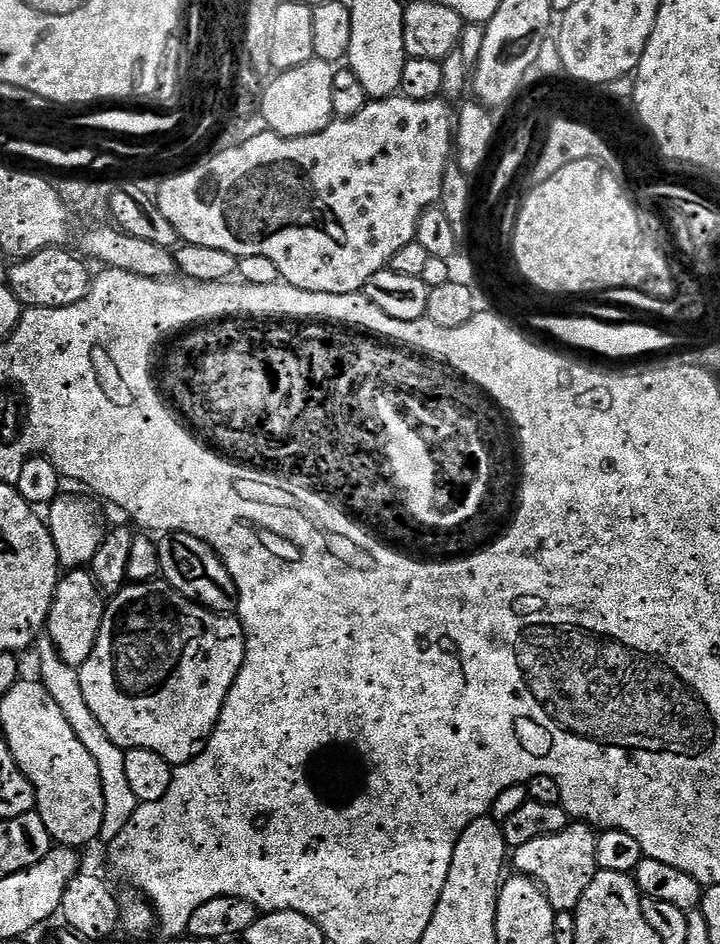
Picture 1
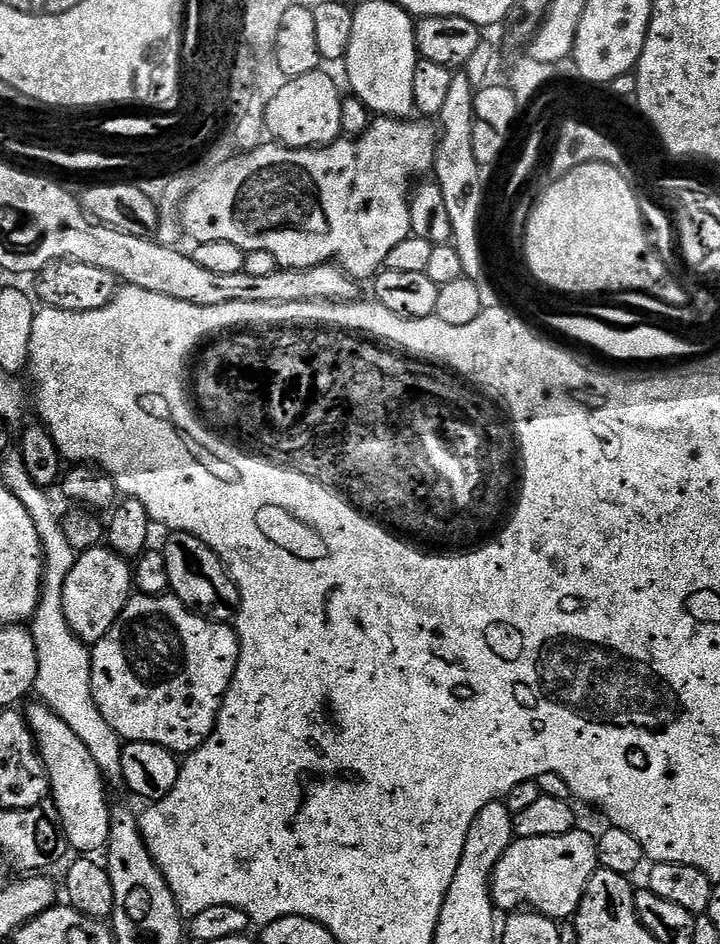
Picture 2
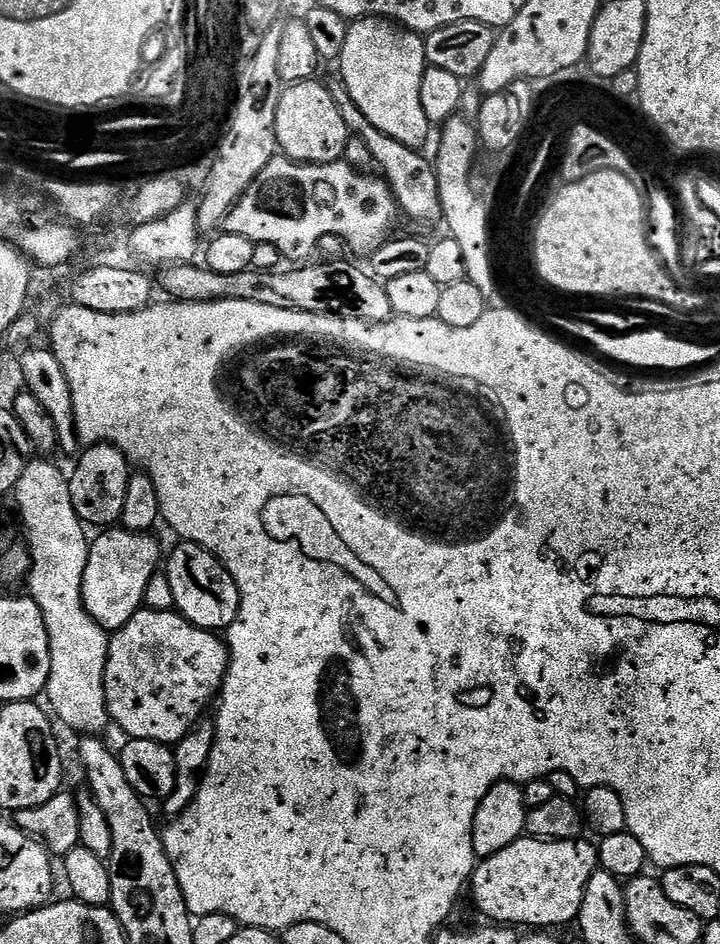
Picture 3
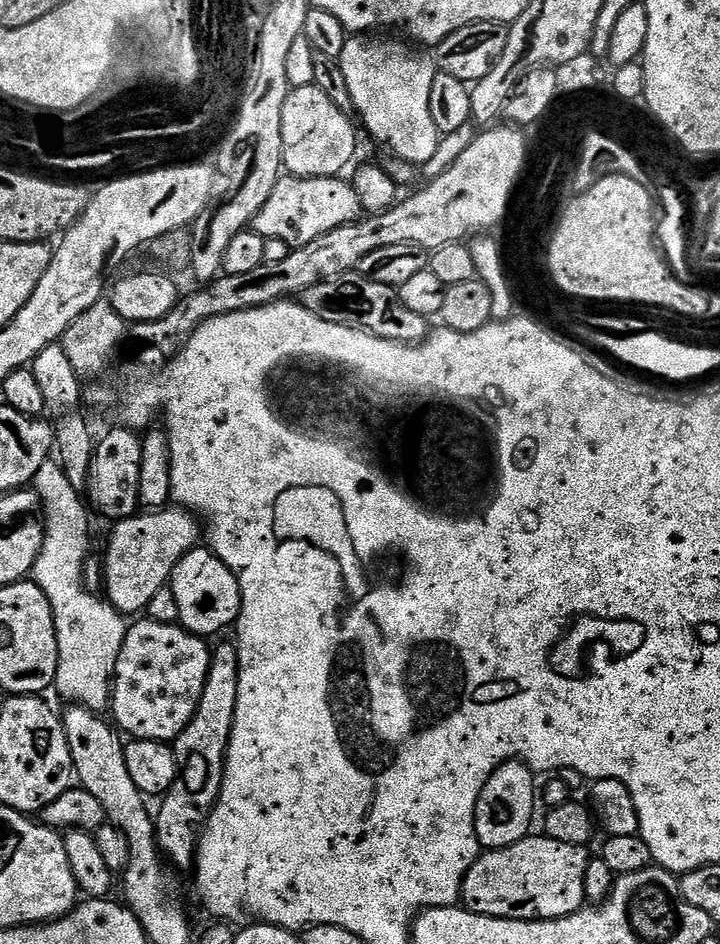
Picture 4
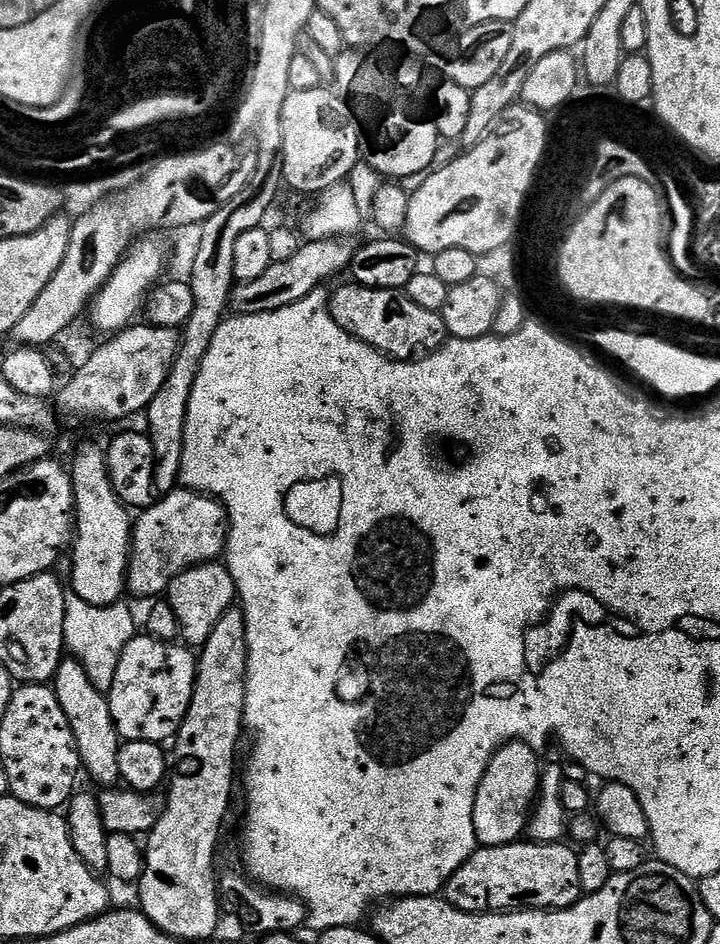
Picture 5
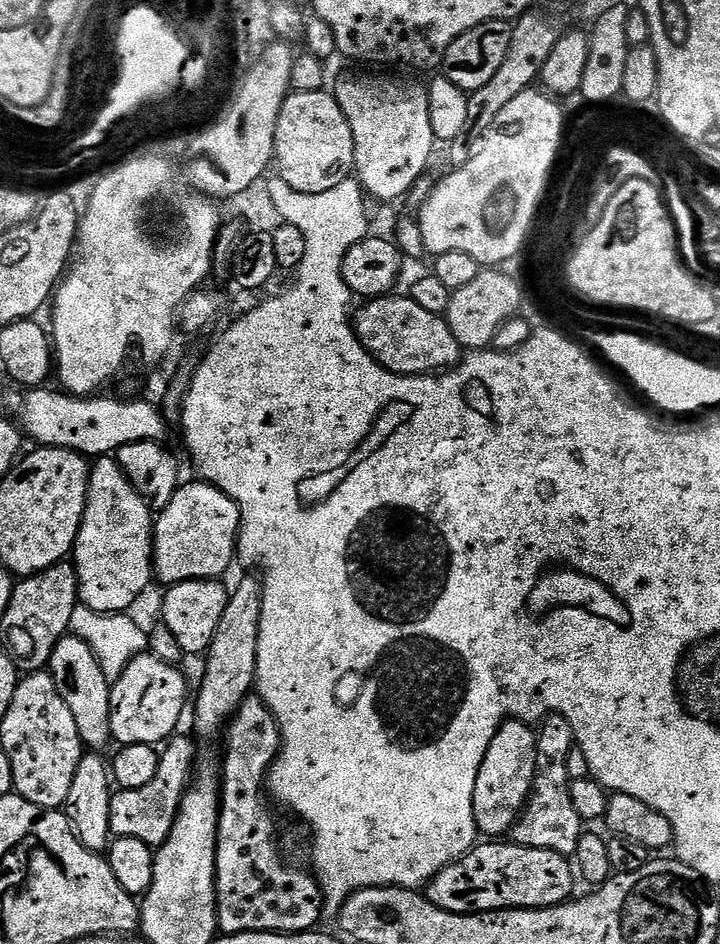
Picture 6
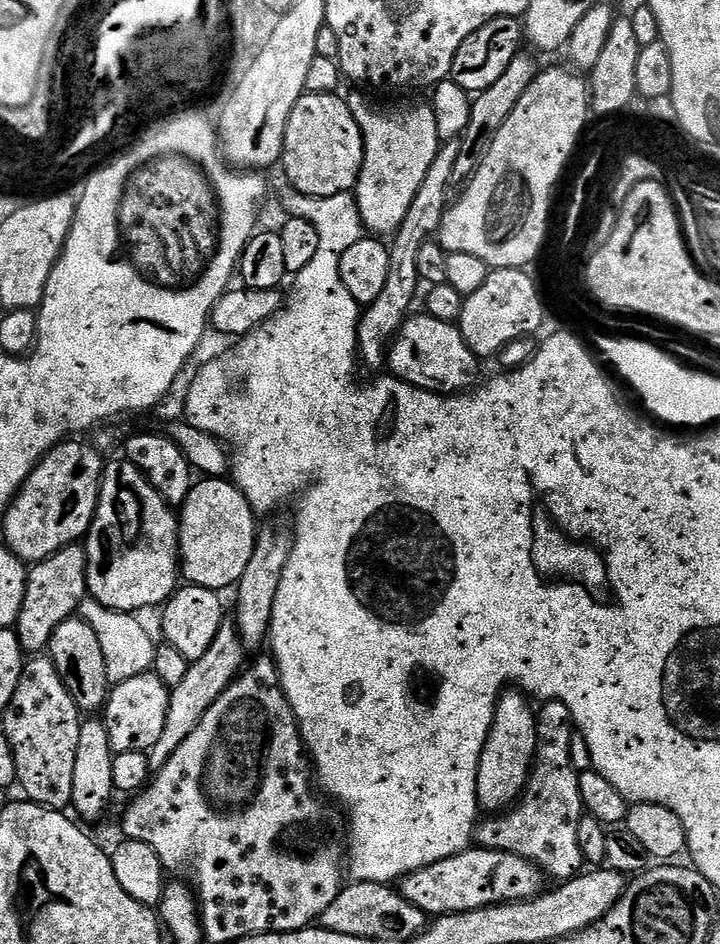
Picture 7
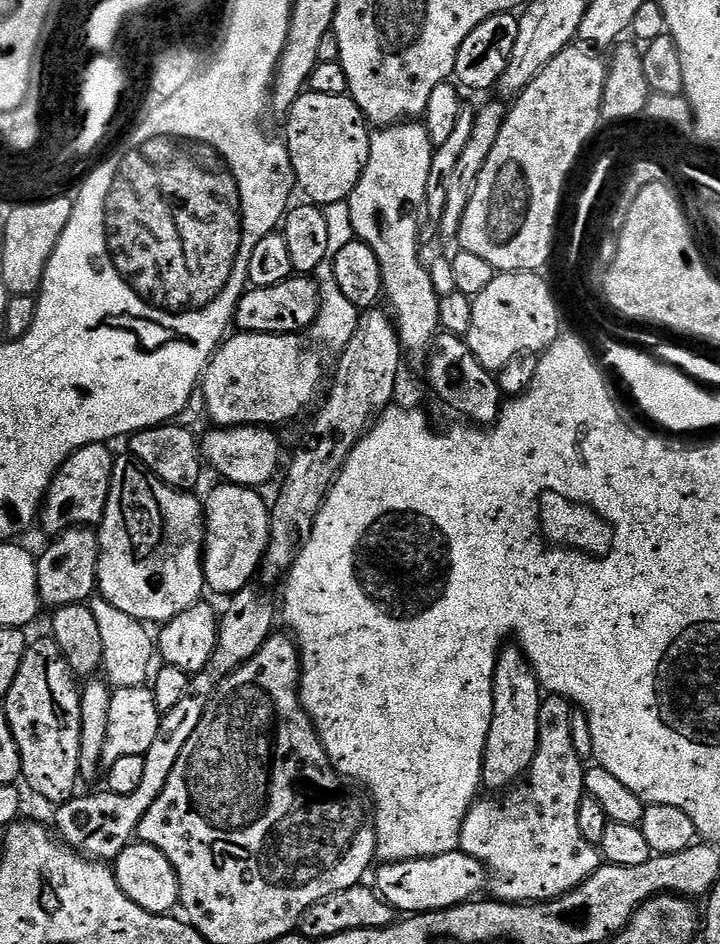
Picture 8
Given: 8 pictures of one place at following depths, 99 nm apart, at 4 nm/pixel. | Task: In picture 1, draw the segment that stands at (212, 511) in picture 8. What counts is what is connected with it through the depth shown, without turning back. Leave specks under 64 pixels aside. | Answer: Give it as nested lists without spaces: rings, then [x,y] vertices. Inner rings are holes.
[[[81,567],[65,571],[61,575],[50,606],[46,636],[55,646],[60,658],[72,668],[78,670],[84,665],[86,658],[90,658],[98,642],[98,630],[102,626],[105,607],[105,593],[97,586],[91,571]]]

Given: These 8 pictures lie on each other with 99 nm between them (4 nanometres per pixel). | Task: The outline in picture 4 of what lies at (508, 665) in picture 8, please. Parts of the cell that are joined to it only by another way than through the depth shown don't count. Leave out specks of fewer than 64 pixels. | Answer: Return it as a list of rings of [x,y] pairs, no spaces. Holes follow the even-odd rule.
[[[508,760],[506,763],[500,764],[494,770],[494,774],[490,774],[490,778],[486,778],[486,786],[482,786],[474,810],[474,830],[481,849],[505,848],[513,844],[515,840],[524,839],[526,834],[533,831],[532,796],[534,800],[534,788],[532,792],[532,779],[534,779],[532,769],[521,764],[519,760]]]

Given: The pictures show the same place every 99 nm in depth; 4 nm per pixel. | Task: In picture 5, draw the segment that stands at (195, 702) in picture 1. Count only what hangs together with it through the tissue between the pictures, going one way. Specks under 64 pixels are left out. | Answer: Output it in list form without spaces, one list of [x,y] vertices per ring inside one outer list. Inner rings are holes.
[[[137,634],[124,647],[118,658],[118,670],[114,674],[112,689],[106,695],[114,726],[125,741],[145,740],[163,745],[164,740],[171,741],[175,737],[176,731],[180,729],[180,723],[186,718],[186,710],[190,710],[190,698],[196,685],[197,663],[197,657],[191,647],[180,642],[156,640],[147,634]]]

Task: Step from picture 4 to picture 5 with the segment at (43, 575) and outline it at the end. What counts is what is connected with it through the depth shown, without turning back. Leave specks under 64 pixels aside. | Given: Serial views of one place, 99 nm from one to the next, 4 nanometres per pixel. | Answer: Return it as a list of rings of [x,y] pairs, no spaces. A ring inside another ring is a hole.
[[[74,594],[65,595],[64,602],[64,647],[71,659],[84,667],[96,689],[106,694],[112,689],[122,650],[138,634],[137,629],[132,629],[132,612],[124,602],[99,608],[90,606],[90,602],[82,602],[82,598]]]

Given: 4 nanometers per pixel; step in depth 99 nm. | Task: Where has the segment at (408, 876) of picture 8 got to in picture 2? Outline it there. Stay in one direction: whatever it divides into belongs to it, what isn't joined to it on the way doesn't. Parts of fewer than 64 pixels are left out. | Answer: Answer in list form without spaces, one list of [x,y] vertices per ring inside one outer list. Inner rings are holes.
[[[573,830],[554,838],[516,838],[502,854],[492,872],[492,891],[498,897],[501,913],[511,914],[527,906],[531,911],[557,922],[575,917],[586,894],[586,886],[596,873],[595,835]]]

